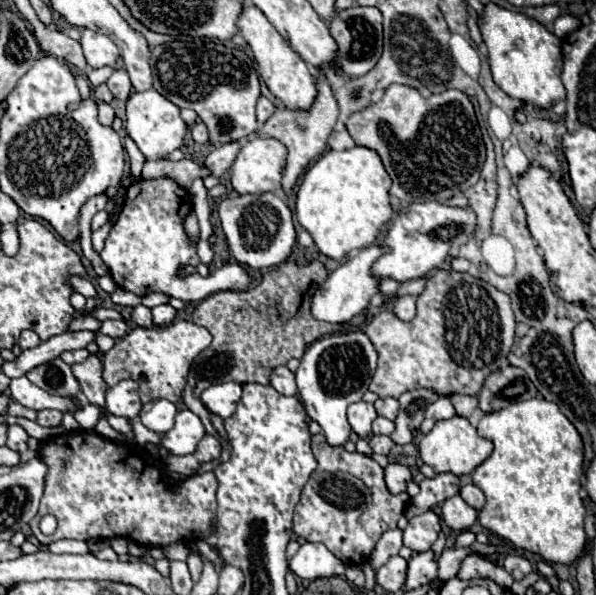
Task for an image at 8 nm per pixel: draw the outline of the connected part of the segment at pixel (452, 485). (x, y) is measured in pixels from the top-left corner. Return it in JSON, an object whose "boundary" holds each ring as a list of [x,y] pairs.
{"boundary":[[[440,473],[434,479],[424,479],[420,483],[420,493],[410,499],[397,526],[404,530],[412,517],[426,513],[430,507],[446,501],[448,497],[458,495],[458,491],[460,479],[452,473]]]}

